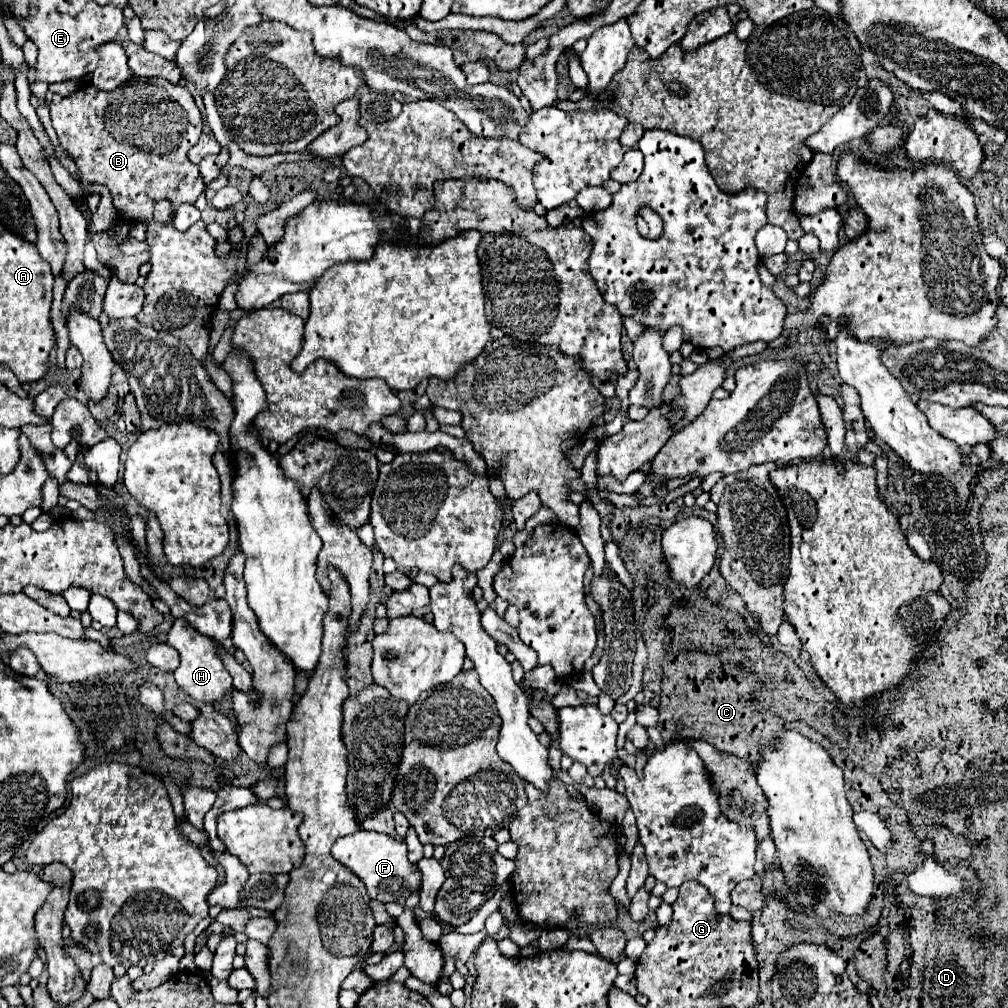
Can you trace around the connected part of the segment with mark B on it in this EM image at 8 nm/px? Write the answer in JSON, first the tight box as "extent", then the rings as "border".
{"extent":[51,76,205,222],"border":[[[133,76],[127,84],[111,92],[95,90],[91,84],[81,84],[73,94],[65,96],[59,104],[51,104],[51,124],[57,132],[59,144],[69,152],[79,170],[79,182],[85,190],[93,184],[107,186],[117,210],[119,222],[151,222],[153,206],[159,200],[171,202],[171,220],[181,204],[195,204],[205,192],[205,182],[197,164],[189,164],[187,152],[199,142],[203,130],[201,112],[185,86],[173,86],[165,78],[139,78]]]}

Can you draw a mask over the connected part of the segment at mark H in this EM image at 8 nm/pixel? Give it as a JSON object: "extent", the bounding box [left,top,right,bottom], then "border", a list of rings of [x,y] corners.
{"extent":[167,618,233,702],"border":[[[177,618],[171,626],[171,630],[167,632],[167,644],[173,646],[181,656],[181,666],[173,672],[175,680],[177,680],[179,688],[183,692],[187,692],[191,698],[195,698],[199,702],[217,702],[227,692],[231,692],[233,680],[217,654],[217,644],[211,638],[199,634],[195,628],[185,626],[185,624],[187,624],[187,620]]]}

